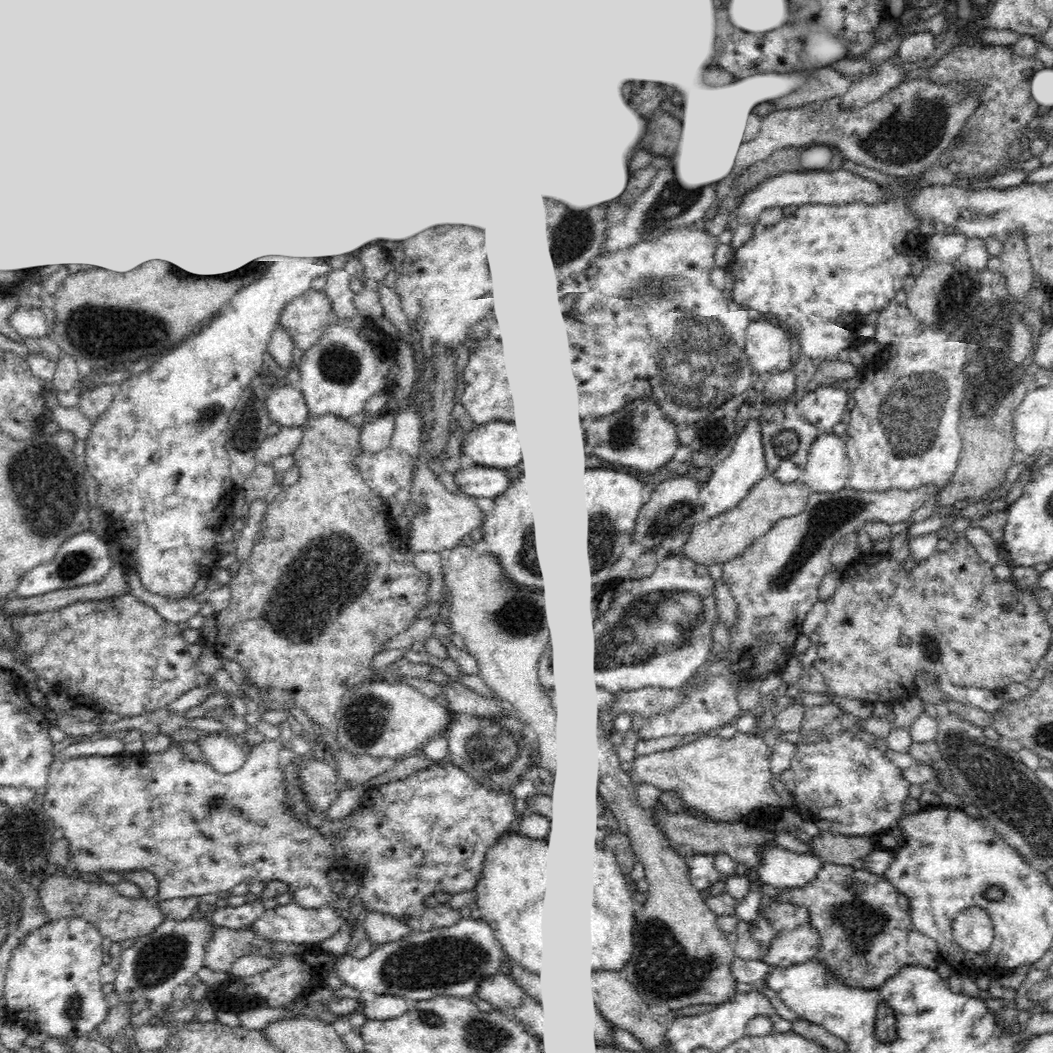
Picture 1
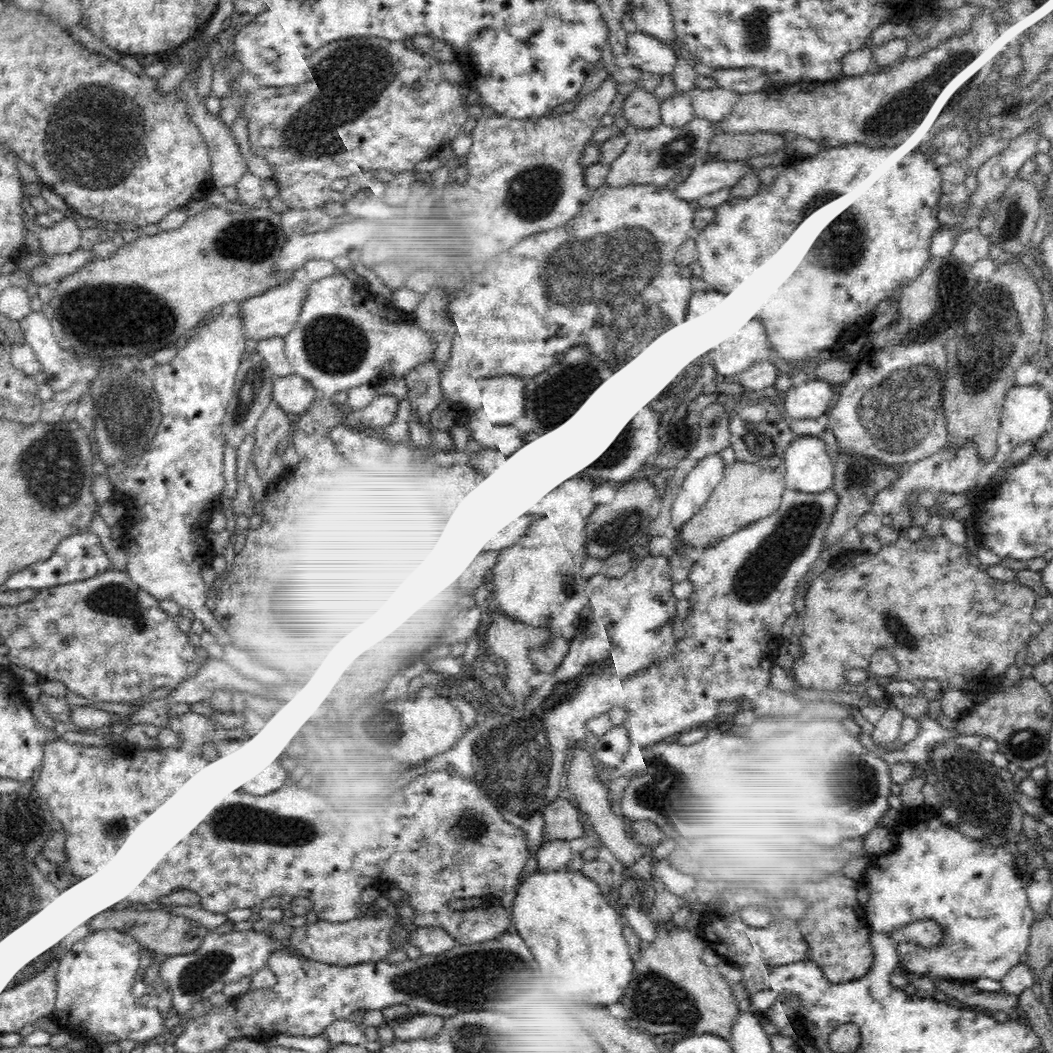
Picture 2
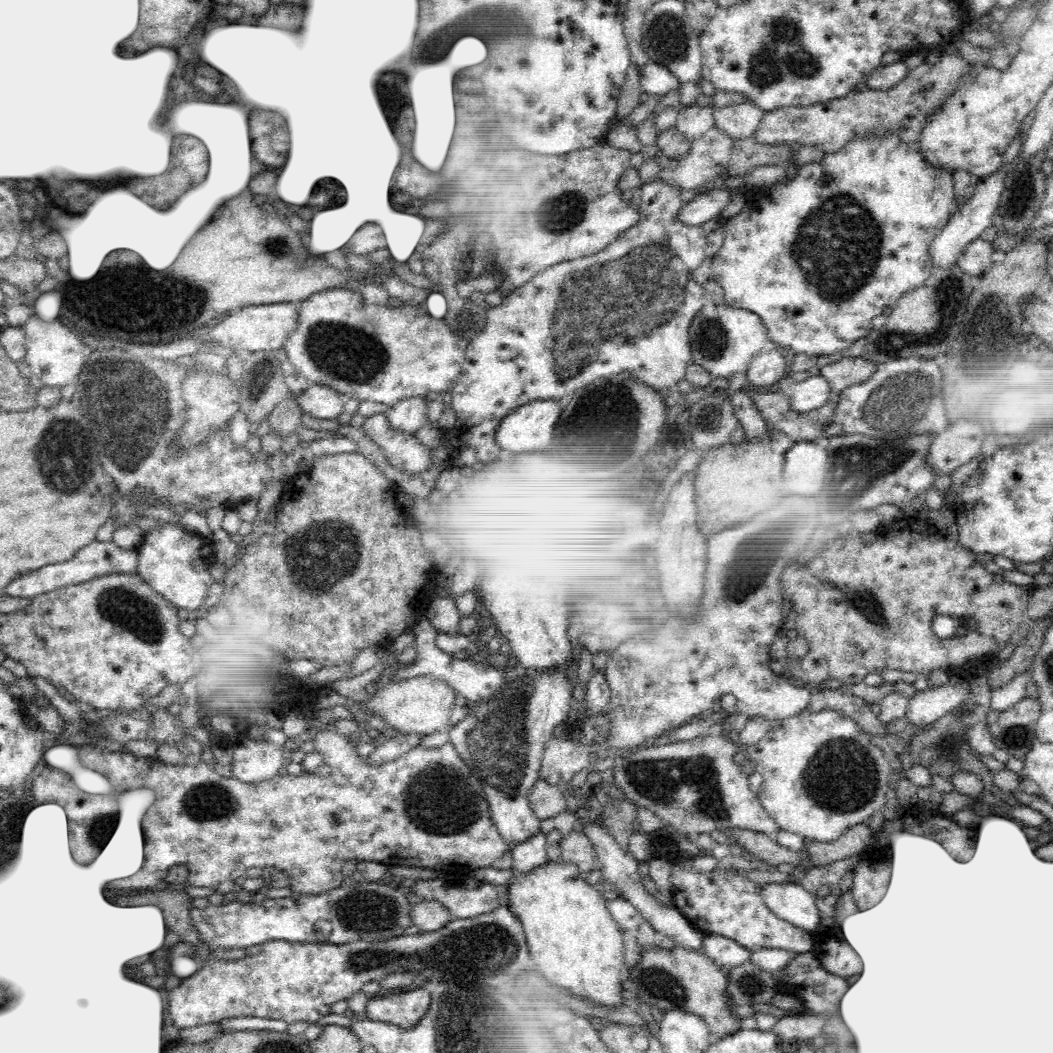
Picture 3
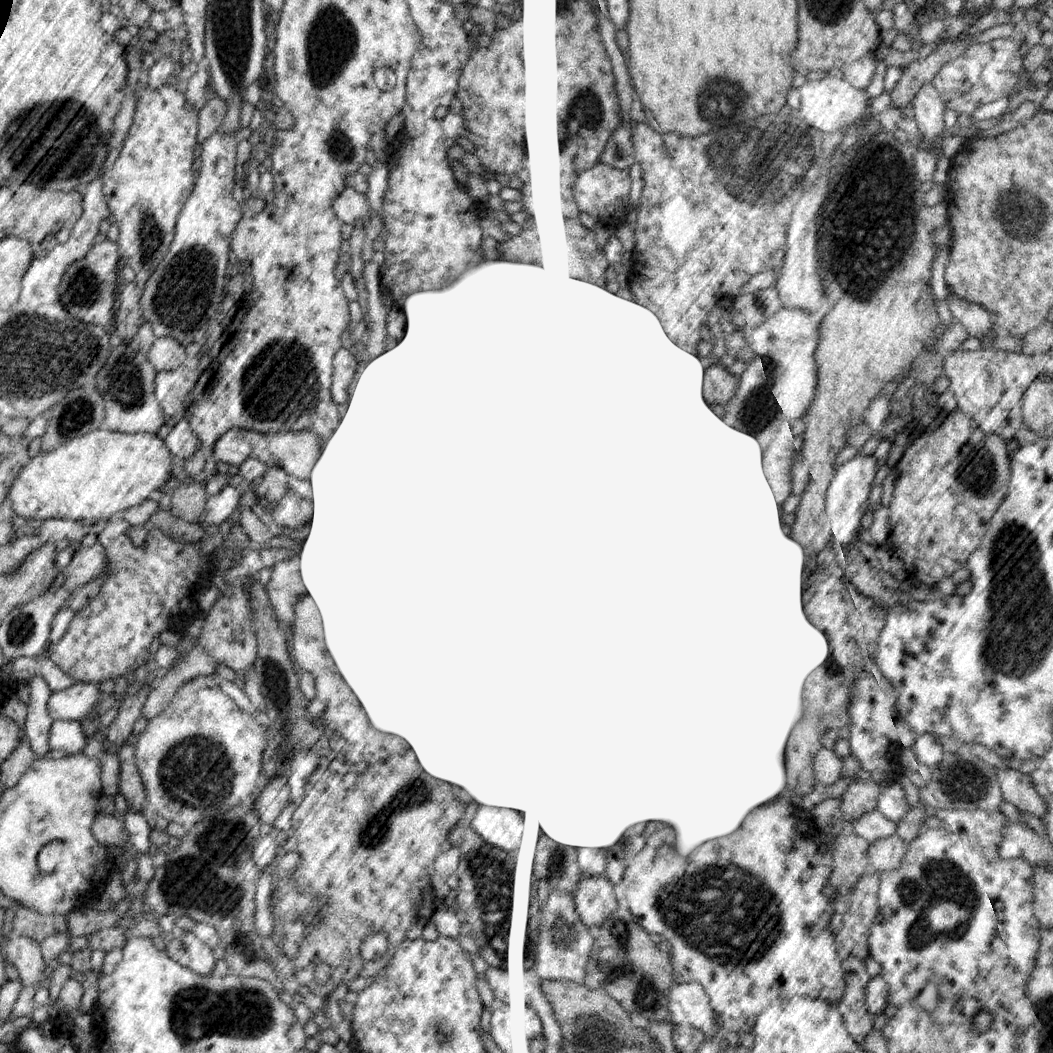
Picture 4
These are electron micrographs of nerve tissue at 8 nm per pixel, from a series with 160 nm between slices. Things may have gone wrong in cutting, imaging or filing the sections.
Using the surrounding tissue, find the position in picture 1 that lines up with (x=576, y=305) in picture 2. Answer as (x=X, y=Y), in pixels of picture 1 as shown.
(x=641, y=335)

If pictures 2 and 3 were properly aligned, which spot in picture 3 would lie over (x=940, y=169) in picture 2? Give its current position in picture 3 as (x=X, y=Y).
(x=943, y=177)

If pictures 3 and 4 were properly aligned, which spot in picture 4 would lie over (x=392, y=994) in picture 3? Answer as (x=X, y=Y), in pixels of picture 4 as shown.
(x=104, y=282)

